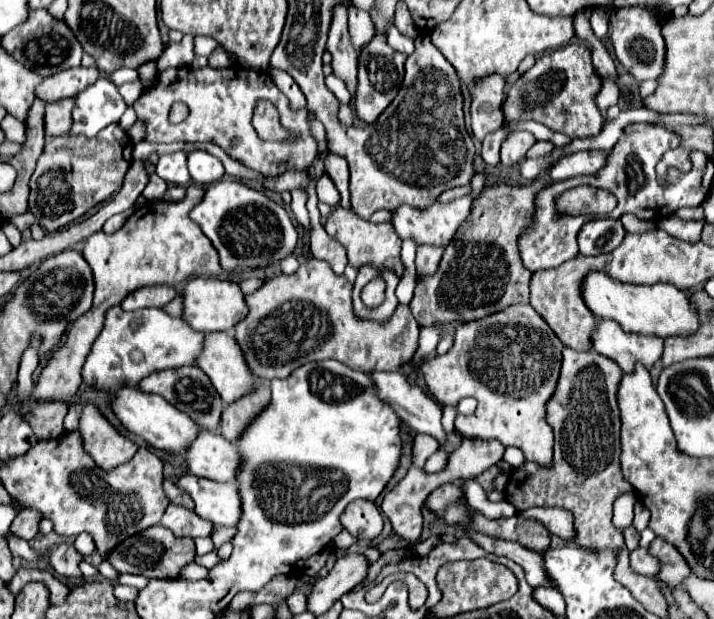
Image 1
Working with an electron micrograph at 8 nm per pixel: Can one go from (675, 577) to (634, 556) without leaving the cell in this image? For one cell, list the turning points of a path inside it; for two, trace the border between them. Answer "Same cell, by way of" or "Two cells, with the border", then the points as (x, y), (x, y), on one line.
Two cells, with the border (648, 548), (649, 553), (653, 557), (656, 557), (656, 560), (659, 560), (660, 571), (657, 579)

